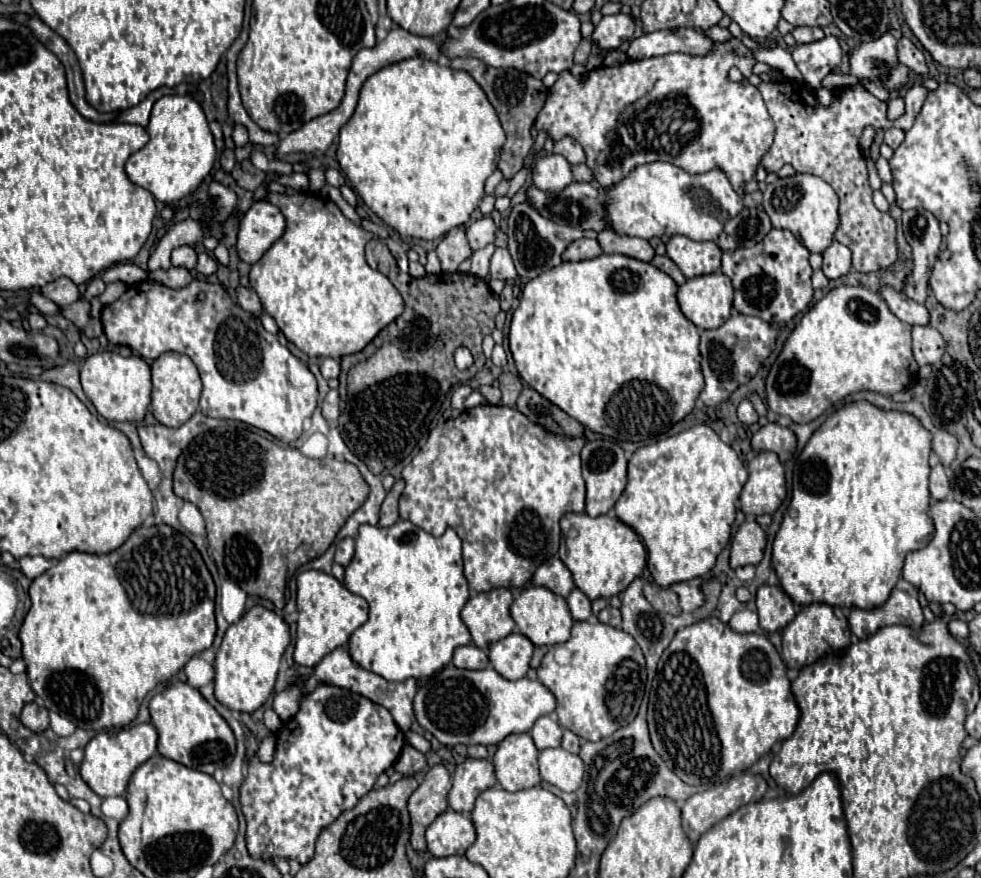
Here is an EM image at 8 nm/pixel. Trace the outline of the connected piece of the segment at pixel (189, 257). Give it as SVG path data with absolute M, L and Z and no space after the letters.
M179 246L171 252L171 264L193 270L197 264L197 252L191 246Z

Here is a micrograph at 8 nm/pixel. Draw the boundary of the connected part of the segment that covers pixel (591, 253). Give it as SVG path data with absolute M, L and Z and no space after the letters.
M581 238L581 240L575 240L575 242L563 252L563 260L581 262L581 260L597 258L597 256L601 256L601 254L603 254L603 250L601 250L601 246L599 246L595 240Z

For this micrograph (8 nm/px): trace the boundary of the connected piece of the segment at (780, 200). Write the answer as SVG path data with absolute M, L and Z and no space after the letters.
M795 174L789 178L779 178L763 192L763 210L769 216L773 228L793 232L793 236L809 252L823 252L833 242L833 234L839 224L837 208L839 202L835 190L813 174Z

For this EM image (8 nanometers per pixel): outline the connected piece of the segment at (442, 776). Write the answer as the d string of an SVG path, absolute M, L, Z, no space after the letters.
M433 766L419 788L409 798L411 814L411 846L417 852L425 850L425 830L427 826L447 810L447 792L451 788L449 772L445 766Z

